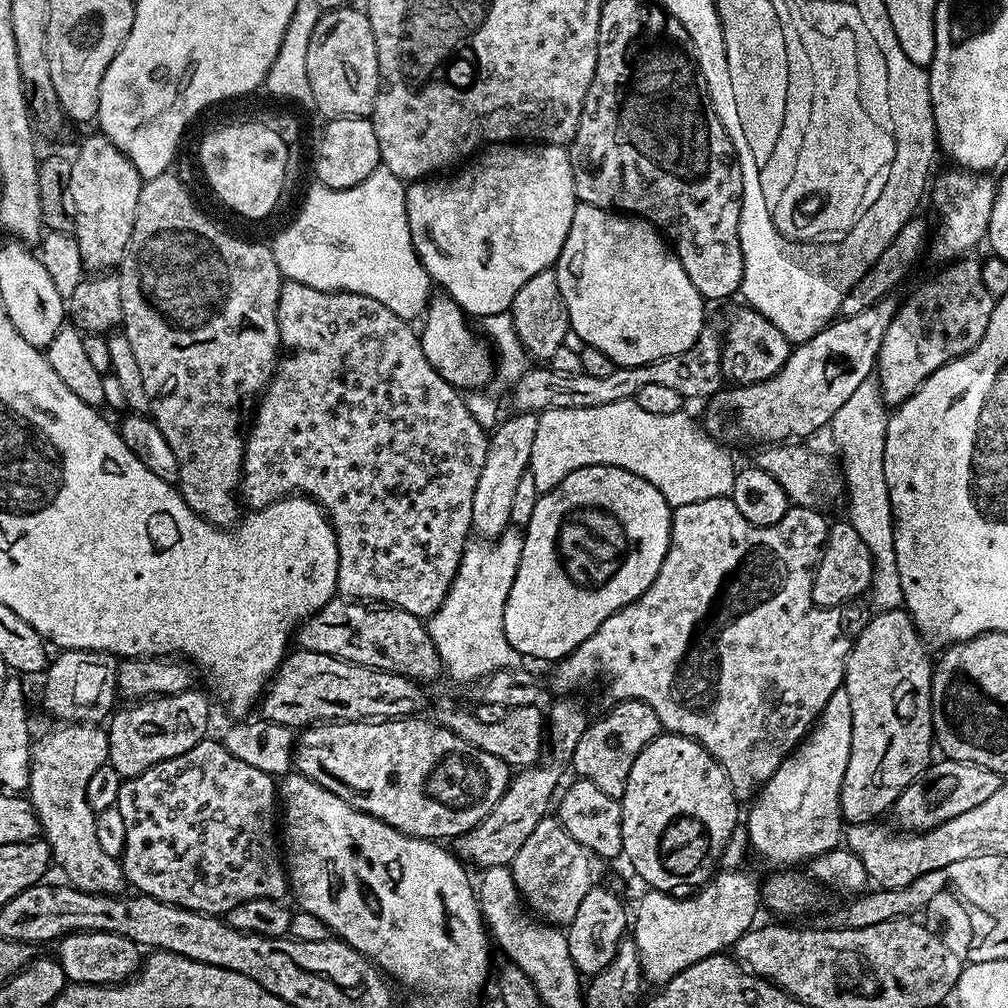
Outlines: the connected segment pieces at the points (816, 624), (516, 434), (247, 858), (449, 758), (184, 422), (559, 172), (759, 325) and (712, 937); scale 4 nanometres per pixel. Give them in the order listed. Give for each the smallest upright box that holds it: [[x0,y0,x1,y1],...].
[[552,496,866,798],[472,412,539,540],[117,738,290,916],[294,718,510,842],[118,170,282,528],[404,142,578,318],[722,306,790,385],[630,870,762,982]]

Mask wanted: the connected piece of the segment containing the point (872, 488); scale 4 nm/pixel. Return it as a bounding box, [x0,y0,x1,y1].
[830,378,904,609]

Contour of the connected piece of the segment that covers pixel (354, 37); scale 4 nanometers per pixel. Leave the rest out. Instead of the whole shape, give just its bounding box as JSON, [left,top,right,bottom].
[306,6,380,118]

